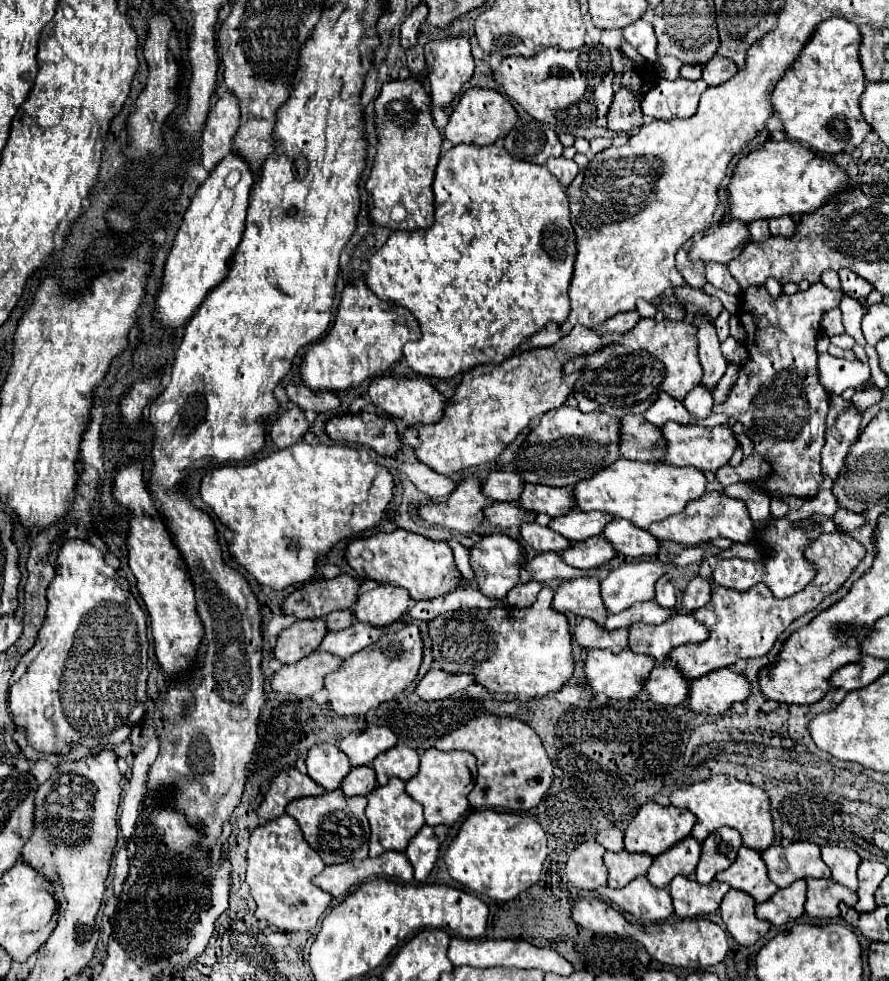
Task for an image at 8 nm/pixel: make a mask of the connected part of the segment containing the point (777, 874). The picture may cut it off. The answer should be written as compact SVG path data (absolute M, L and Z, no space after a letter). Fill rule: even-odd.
M797 841L789 847L771 845L761 853L767 865L769 879L779 887L789 887L793 881L809 877L831 877L829 867L821 859L821 849L809 841Z

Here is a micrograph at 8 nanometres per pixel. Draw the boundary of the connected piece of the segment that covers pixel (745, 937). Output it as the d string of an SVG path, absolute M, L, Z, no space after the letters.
M731 889L721 901L719 911L727 931L743 947L755 945L757 939L763 937L771 927L767 921L759 921L755 917L755 899L743 891Z

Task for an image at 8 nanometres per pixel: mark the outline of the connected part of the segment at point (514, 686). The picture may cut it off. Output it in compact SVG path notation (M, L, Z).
M545 587L531 607L465 609L429 621L433 661L447 673L473 673L475 683L491 693L541 697L559 691L573 675L567 617L551 609L553 589Z

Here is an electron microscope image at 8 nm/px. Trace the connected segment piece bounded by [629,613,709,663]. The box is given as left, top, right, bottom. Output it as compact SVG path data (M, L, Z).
M673 613L661 625L633 623L629 627L629 649L633 653L645 653L657 661L667 661L667 653L673 647L705 641L709 631L689 613Z

